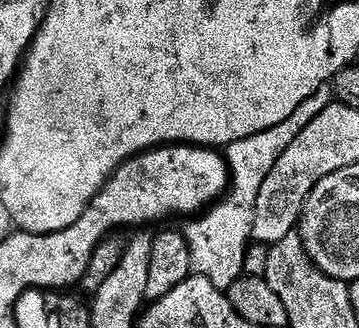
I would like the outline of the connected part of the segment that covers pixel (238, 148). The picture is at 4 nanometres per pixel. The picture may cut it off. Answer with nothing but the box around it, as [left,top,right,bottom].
[183,88,334,291]

